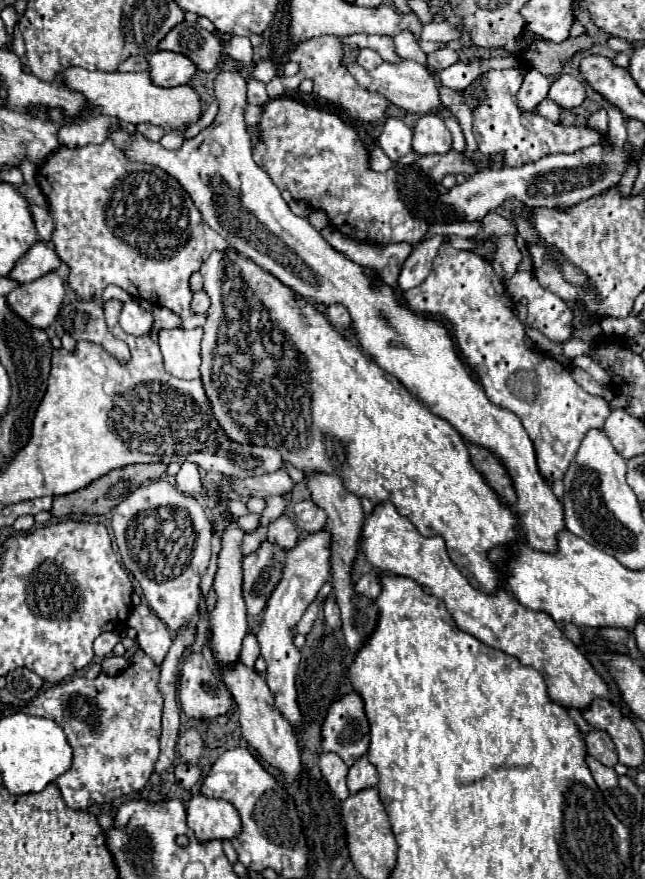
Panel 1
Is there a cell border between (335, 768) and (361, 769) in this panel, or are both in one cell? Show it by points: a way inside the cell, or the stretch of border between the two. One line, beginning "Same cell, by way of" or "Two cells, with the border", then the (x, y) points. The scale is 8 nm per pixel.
Two cells, with the border (348, 768), (347, 787), (349, 788), (350, 794)

